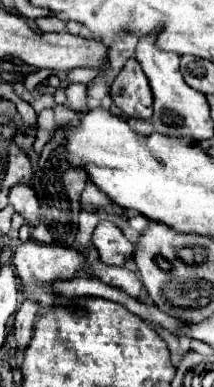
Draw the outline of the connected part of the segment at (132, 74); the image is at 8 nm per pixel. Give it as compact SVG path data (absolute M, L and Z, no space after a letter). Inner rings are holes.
M134 57L126 61L110 89L112 101L126 117L148 119L152 117L152 91L142 67Z

